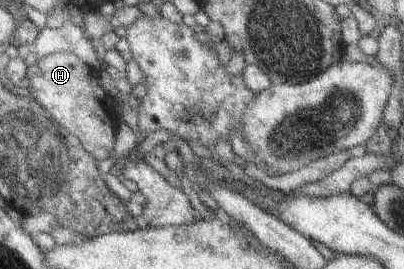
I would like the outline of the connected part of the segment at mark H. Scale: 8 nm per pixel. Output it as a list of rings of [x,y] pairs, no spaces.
[[[53,52],[40,60],[36,60],[35,64],[29,65],[26,78],[30,78],[30,87],[28,89],[33,99],[52,114],[55,122],[61,124],[68,132],[76,135],[76,138],[80,140],[84,150],[90,156],[93,156],[97,161],[109,157],[121,118],[115,111],[114,100],[102,89],[96,71],[90,68],[84,60],[80,60],[74,53]]]

